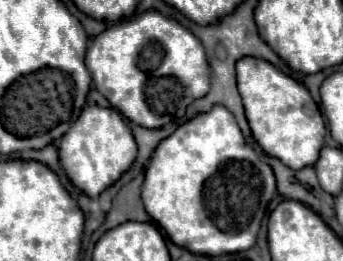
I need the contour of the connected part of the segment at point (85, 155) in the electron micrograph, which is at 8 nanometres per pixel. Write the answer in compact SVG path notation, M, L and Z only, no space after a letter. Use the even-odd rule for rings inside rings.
M86 106L70 132L58 140L58 154L72 184L86 196L98 198L102 190L112 186L126 170L130 170L136 158L136 142L132 130L114 108Z

